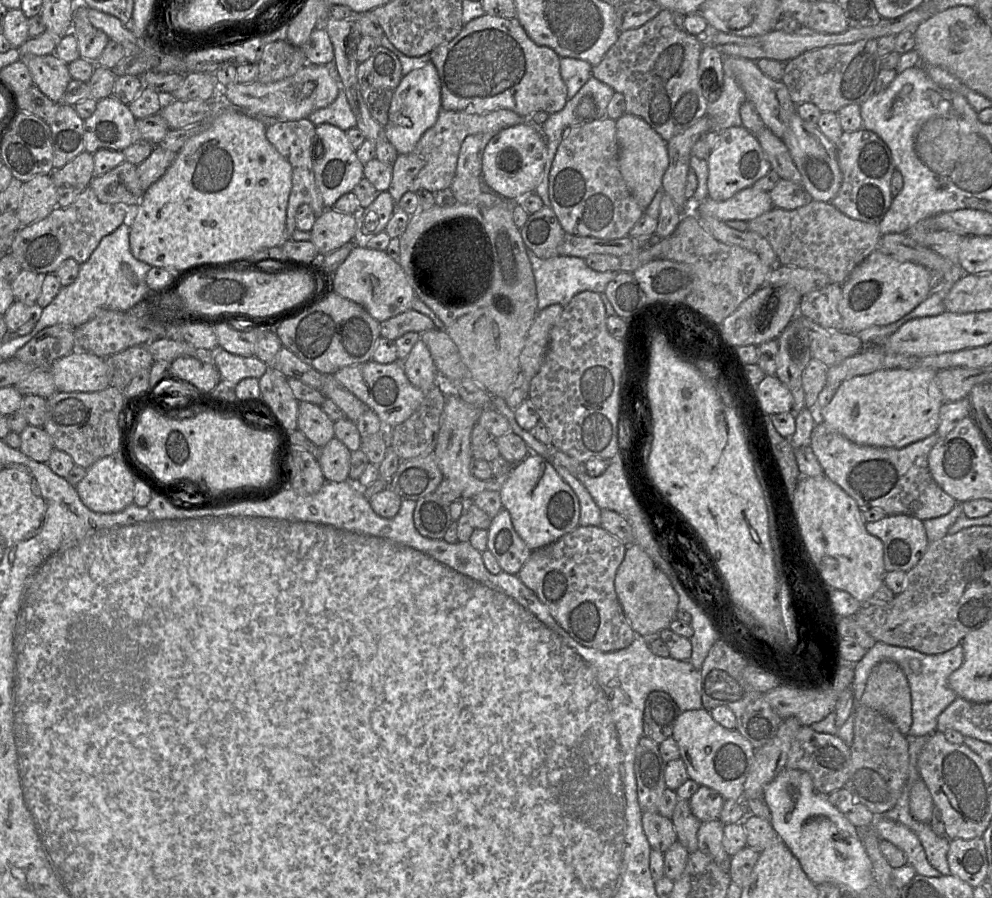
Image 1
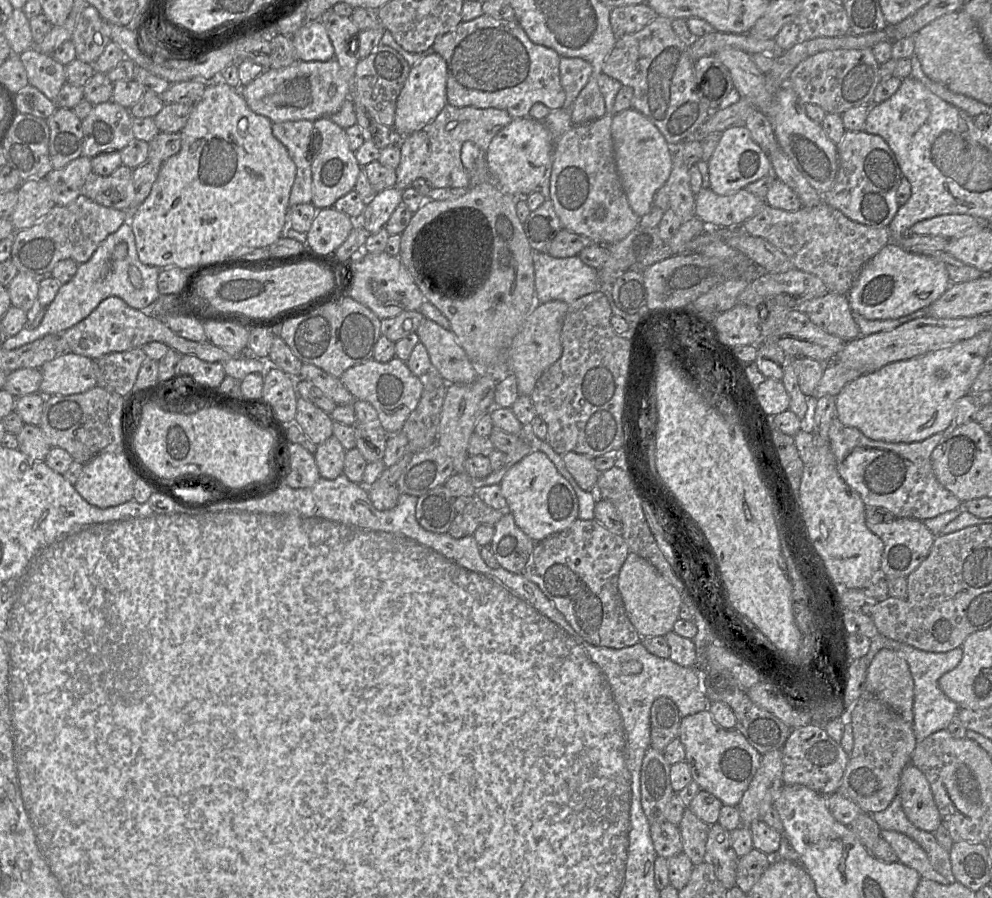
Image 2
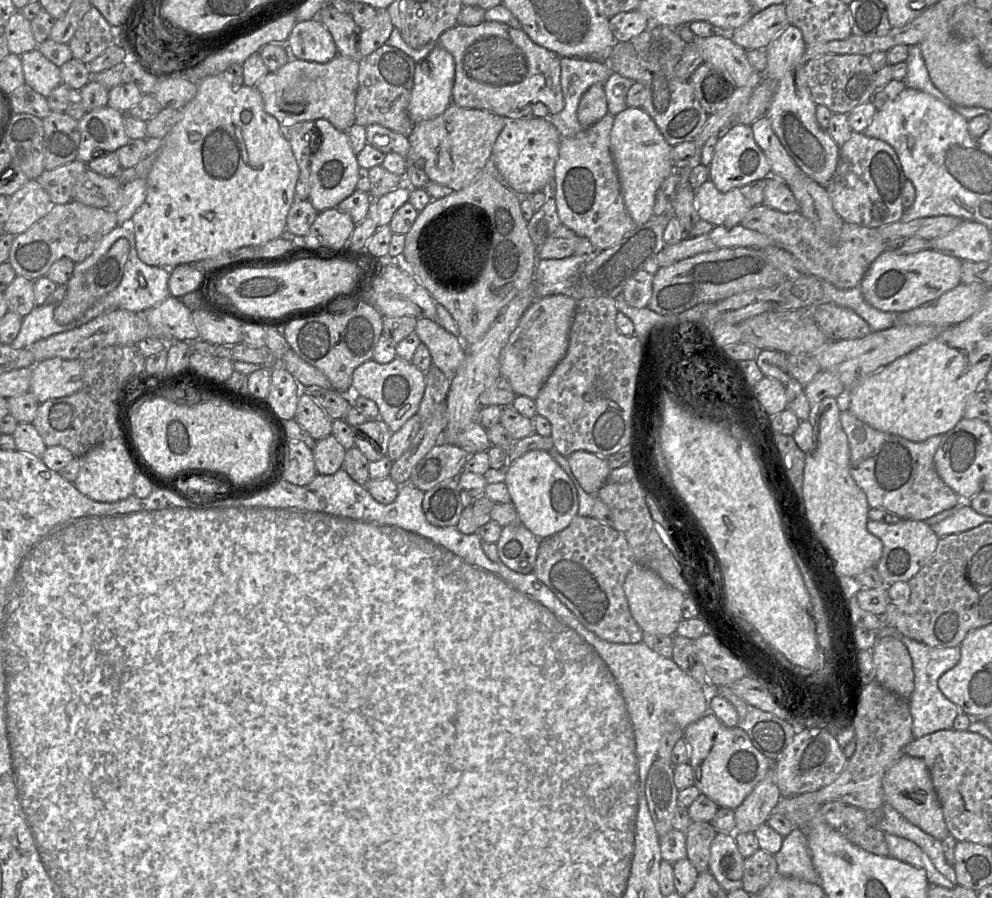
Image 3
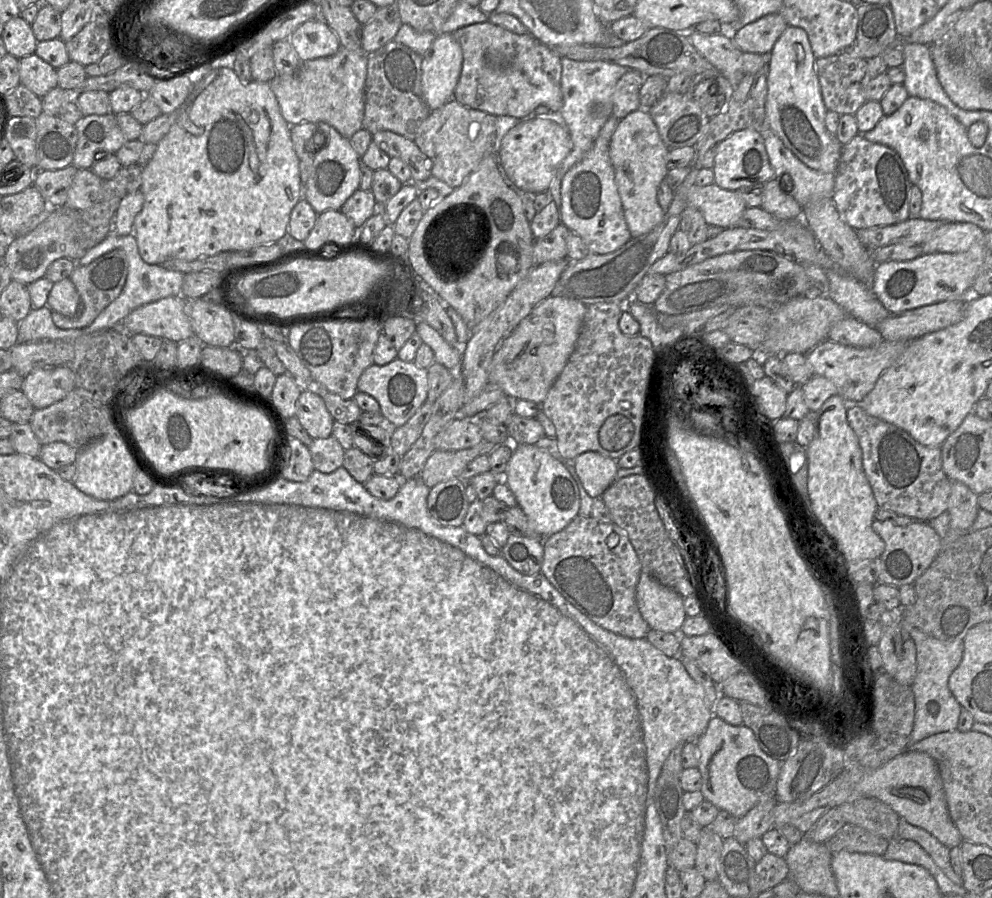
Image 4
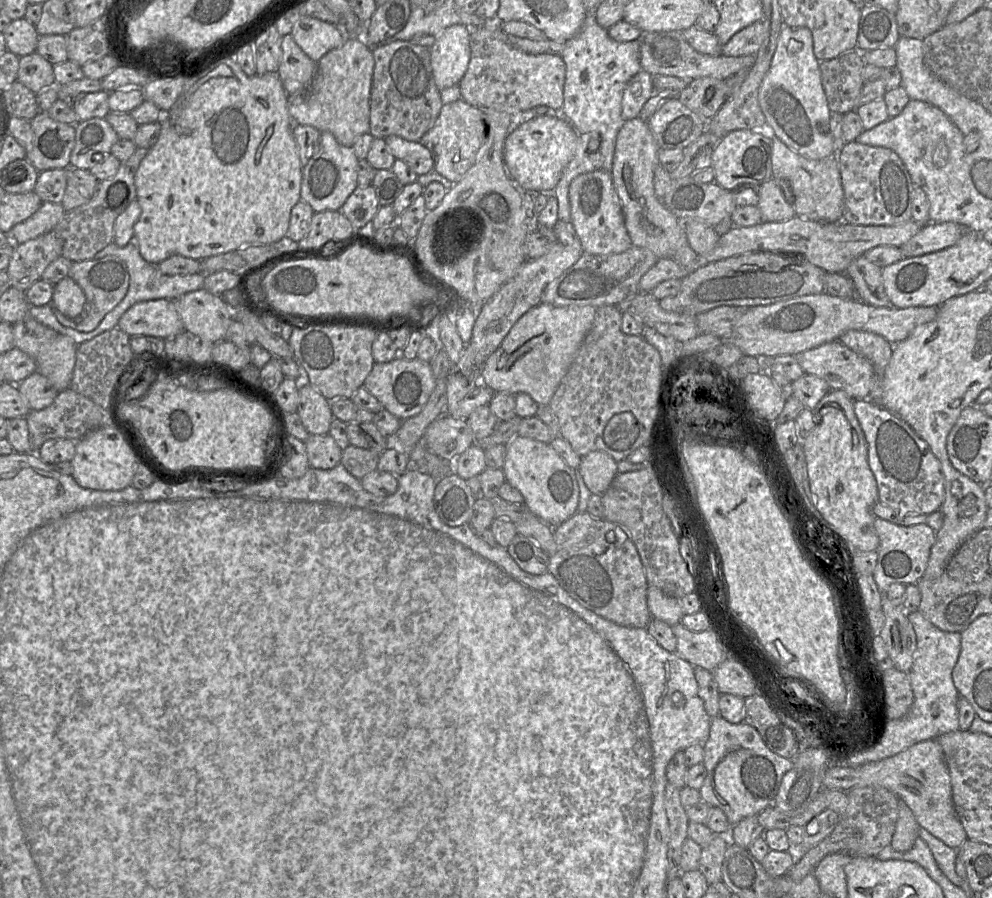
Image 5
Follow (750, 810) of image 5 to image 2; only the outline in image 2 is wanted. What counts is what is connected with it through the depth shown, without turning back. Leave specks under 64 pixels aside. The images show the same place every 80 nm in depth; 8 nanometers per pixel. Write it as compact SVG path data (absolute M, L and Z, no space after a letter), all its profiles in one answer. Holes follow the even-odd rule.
M709 709L683 717L678 738L685 748L685 761L689 765L693 781L700 789L717 797L723 805L737 806L760 766L762 755L737 729L725 729L718 724Z

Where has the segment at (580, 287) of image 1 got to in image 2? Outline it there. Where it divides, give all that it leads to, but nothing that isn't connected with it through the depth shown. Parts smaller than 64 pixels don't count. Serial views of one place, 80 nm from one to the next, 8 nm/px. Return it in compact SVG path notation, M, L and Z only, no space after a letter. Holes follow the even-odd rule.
M532 249L535 273L536 305L552 300L560 300L571 304L576 299L602 290L602 283L598 271L584 264L578 256L568 258L555 258L547 253Z

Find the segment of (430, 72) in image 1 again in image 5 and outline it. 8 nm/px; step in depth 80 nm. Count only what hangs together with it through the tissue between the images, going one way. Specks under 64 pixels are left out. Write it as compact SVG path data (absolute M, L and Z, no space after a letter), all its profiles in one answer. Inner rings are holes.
M456 24L435 36L429 49L430 64L439 91L459 84L463 78L471 55L470 32L470 28Z

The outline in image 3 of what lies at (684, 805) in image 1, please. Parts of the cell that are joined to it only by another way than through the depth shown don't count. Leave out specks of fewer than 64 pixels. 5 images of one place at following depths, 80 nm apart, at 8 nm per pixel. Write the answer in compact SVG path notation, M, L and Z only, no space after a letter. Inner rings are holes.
M693 821L686 835L687 859L698 873L709 871L710 848L717 832L712 823Z

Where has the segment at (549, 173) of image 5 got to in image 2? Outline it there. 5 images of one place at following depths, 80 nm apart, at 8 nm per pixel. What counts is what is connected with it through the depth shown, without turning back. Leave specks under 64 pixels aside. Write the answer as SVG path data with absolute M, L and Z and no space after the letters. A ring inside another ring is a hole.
M531 117L513 119L491 141L486 155L488 170L496 179L496 184L511 196L528 196L539 191L551 155L552 136L544 121Z

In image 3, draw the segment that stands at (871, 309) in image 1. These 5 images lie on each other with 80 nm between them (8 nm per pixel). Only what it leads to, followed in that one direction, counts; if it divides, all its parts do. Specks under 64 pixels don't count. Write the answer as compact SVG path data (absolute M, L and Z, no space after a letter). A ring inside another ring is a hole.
M935 250L913 254L882 252L869 267L859 284L864 299L873 307L901 314L936 300L961 284L962 261Z

